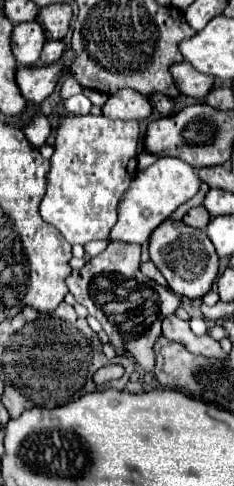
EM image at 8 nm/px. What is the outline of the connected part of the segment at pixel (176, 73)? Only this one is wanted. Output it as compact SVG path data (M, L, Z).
M189 62L173 64L171 74L173 74L173 80L175 80L179 92L185 96L191 96L191 98L205 98L215 82L213 76L195 70Z

